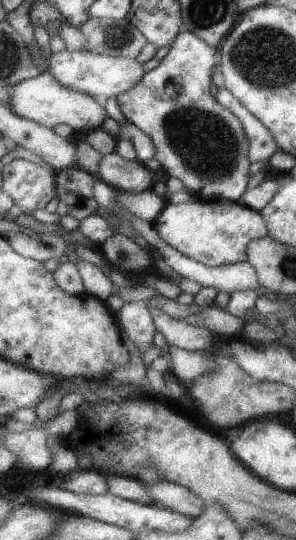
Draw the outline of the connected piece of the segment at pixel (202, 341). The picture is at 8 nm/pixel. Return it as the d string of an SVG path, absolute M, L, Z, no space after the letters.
M143 300L150 312L155 331L161 333L169 346L176 346L185 350L204 351L208 349L210 335L206 328L189 326L182 320L167 316L158 306L155 306L150 300Z

